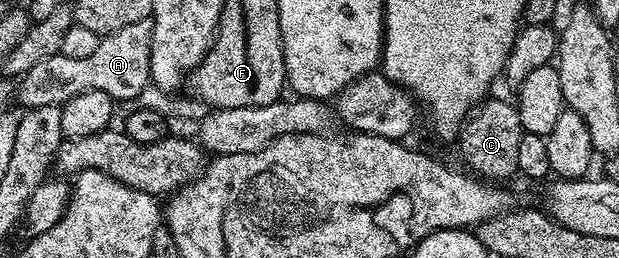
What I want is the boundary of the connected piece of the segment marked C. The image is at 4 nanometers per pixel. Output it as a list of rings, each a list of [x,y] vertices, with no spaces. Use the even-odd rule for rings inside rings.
[[[485,98],[465,119],[460,128],[458,144],[460,143],[460,155],[468,162],[471,172],[486,181],[504,181],[500,179],[508,179],[518,172],[518,145],[522,142],[525,129],[520,124],[515,102],[508,100],[507,103],[504,99],[492,98]]]

